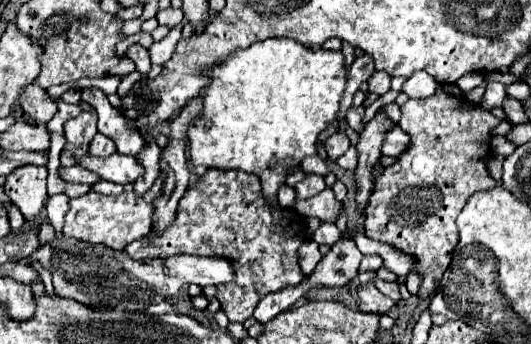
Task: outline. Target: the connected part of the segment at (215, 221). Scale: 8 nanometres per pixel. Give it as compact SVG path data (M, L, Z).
M207 170L201 180L197 180L193 186L189 186L187 194L179 202L179 214L171 228L167 228L167 234L159 234L159 238L153 236L143 236L141 240L131 242L125 248L125 254L133 260L143 260L143 258L155 258L155 256L173 256L173 254L195 254L195 256L225 256L233 260L235 266L235 282L227 286L219 286L217 300L221 302L221 310L229 318L229 322L239 322L243 324L247 318L253 316L253 310L257 302L271 292L279 292L281 288L295 286L303 280L303 272L297 262L297 248L301 242L307 240L305 234L305 218L299 216L293 210L269 210L267 202L263 200L261 194L261 184L259 176L255 174L245 174L241 170Z

